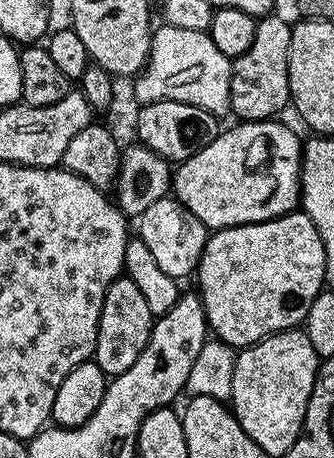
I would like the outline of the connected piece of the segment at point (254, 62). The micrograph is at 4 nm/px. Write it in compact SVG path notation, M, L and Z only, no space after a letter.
M265 16L255 28L255 40L251 48L232 59L233 75L229 89L229 108L238 119L246 122L263 122L272 119L284 106L290 105L289 96L289 49L292 25L281 18Z

